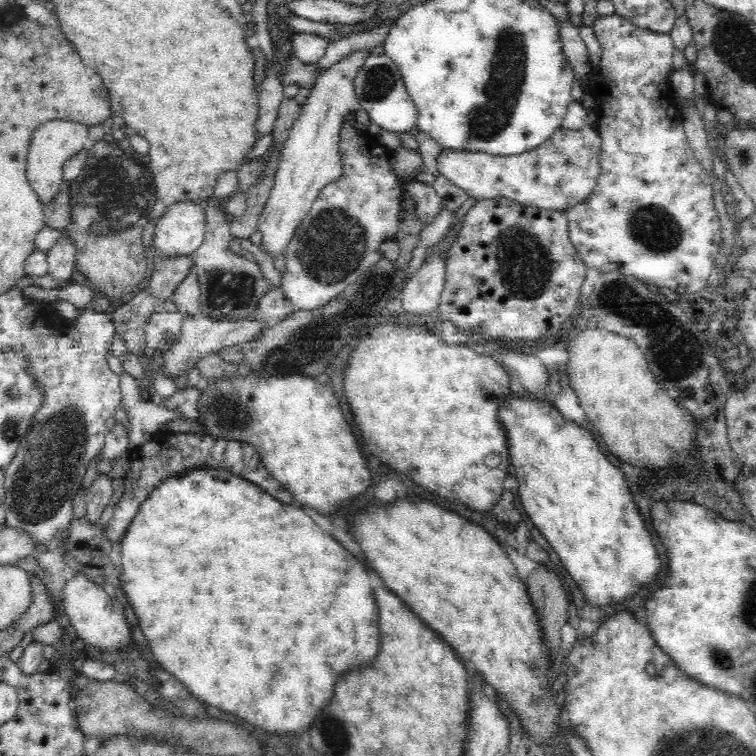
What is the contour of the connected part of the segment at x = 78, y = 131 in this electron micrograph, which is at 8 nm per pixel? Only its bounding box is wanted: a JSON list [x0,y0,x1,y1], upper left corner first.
[26,119,89,206]

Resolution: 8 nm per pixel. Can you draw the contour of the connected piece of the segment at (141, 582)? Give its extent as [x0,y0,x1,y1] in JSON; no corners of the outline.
[120,468,380,734]

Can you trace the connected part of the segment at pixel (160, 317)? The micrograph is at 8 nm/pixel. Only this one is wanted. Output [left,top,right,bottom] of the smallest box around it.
[145,310,183,352]

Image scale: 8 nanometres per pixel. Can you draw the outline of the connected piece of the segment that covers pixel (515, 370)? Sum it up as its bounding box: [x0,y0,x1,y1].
[499,350,548,397]

